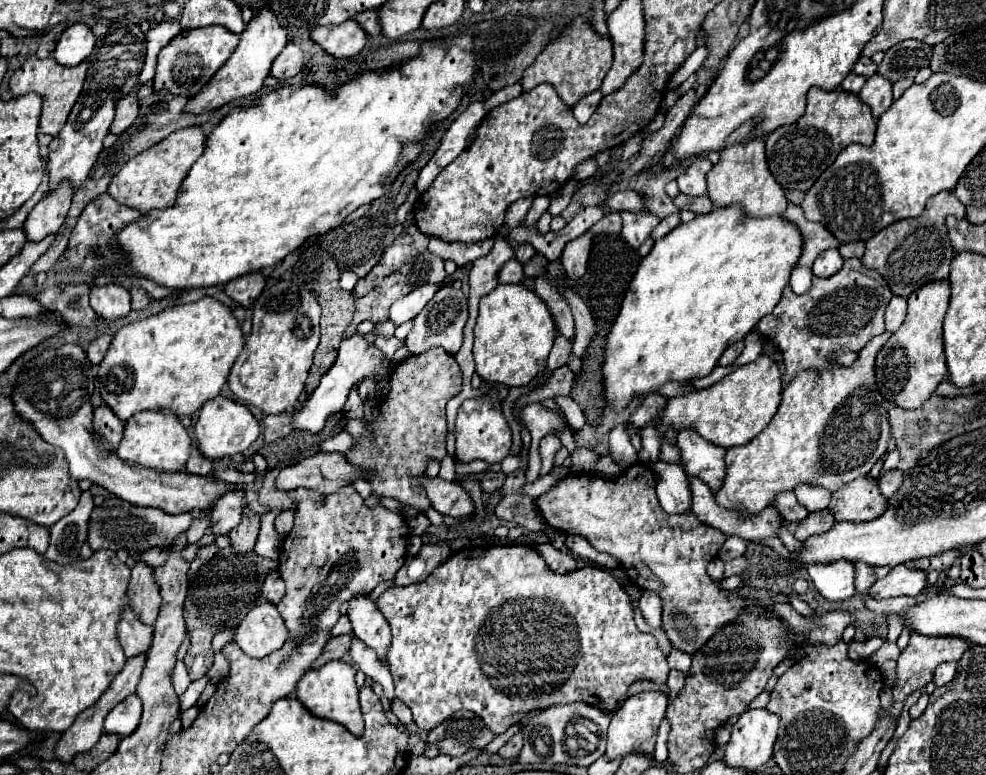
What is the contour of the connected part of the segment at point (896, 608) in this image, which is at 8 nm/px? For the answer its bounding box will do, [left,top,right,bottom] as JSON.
[865,596,917,614]

